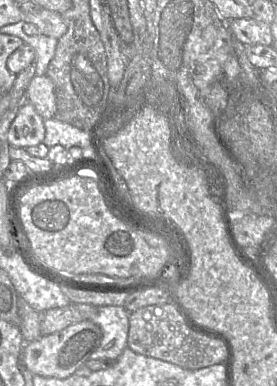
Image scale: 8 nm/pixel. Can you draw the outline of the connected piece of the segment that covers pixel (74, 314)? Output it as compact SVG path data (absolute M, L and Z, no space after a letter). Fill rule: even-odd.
M70 303L65 307L40 312L43 313L40 325L41 334L42 336L50 335L72 324L91 320L96 315L97 309L89 304Z

